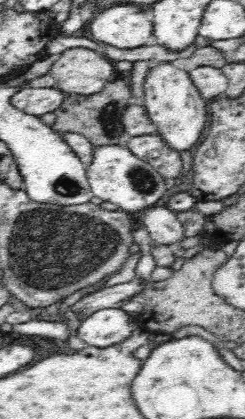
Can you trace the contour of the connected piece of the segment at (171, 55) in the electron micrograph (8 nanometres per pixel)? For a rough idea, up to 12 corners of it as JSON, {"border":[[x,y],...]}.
{"border":[[192,42],[181,50],[160,44],[134,49],[107,46],[114,63],[148,60],[150,68],[188,58],[198,49]]}

